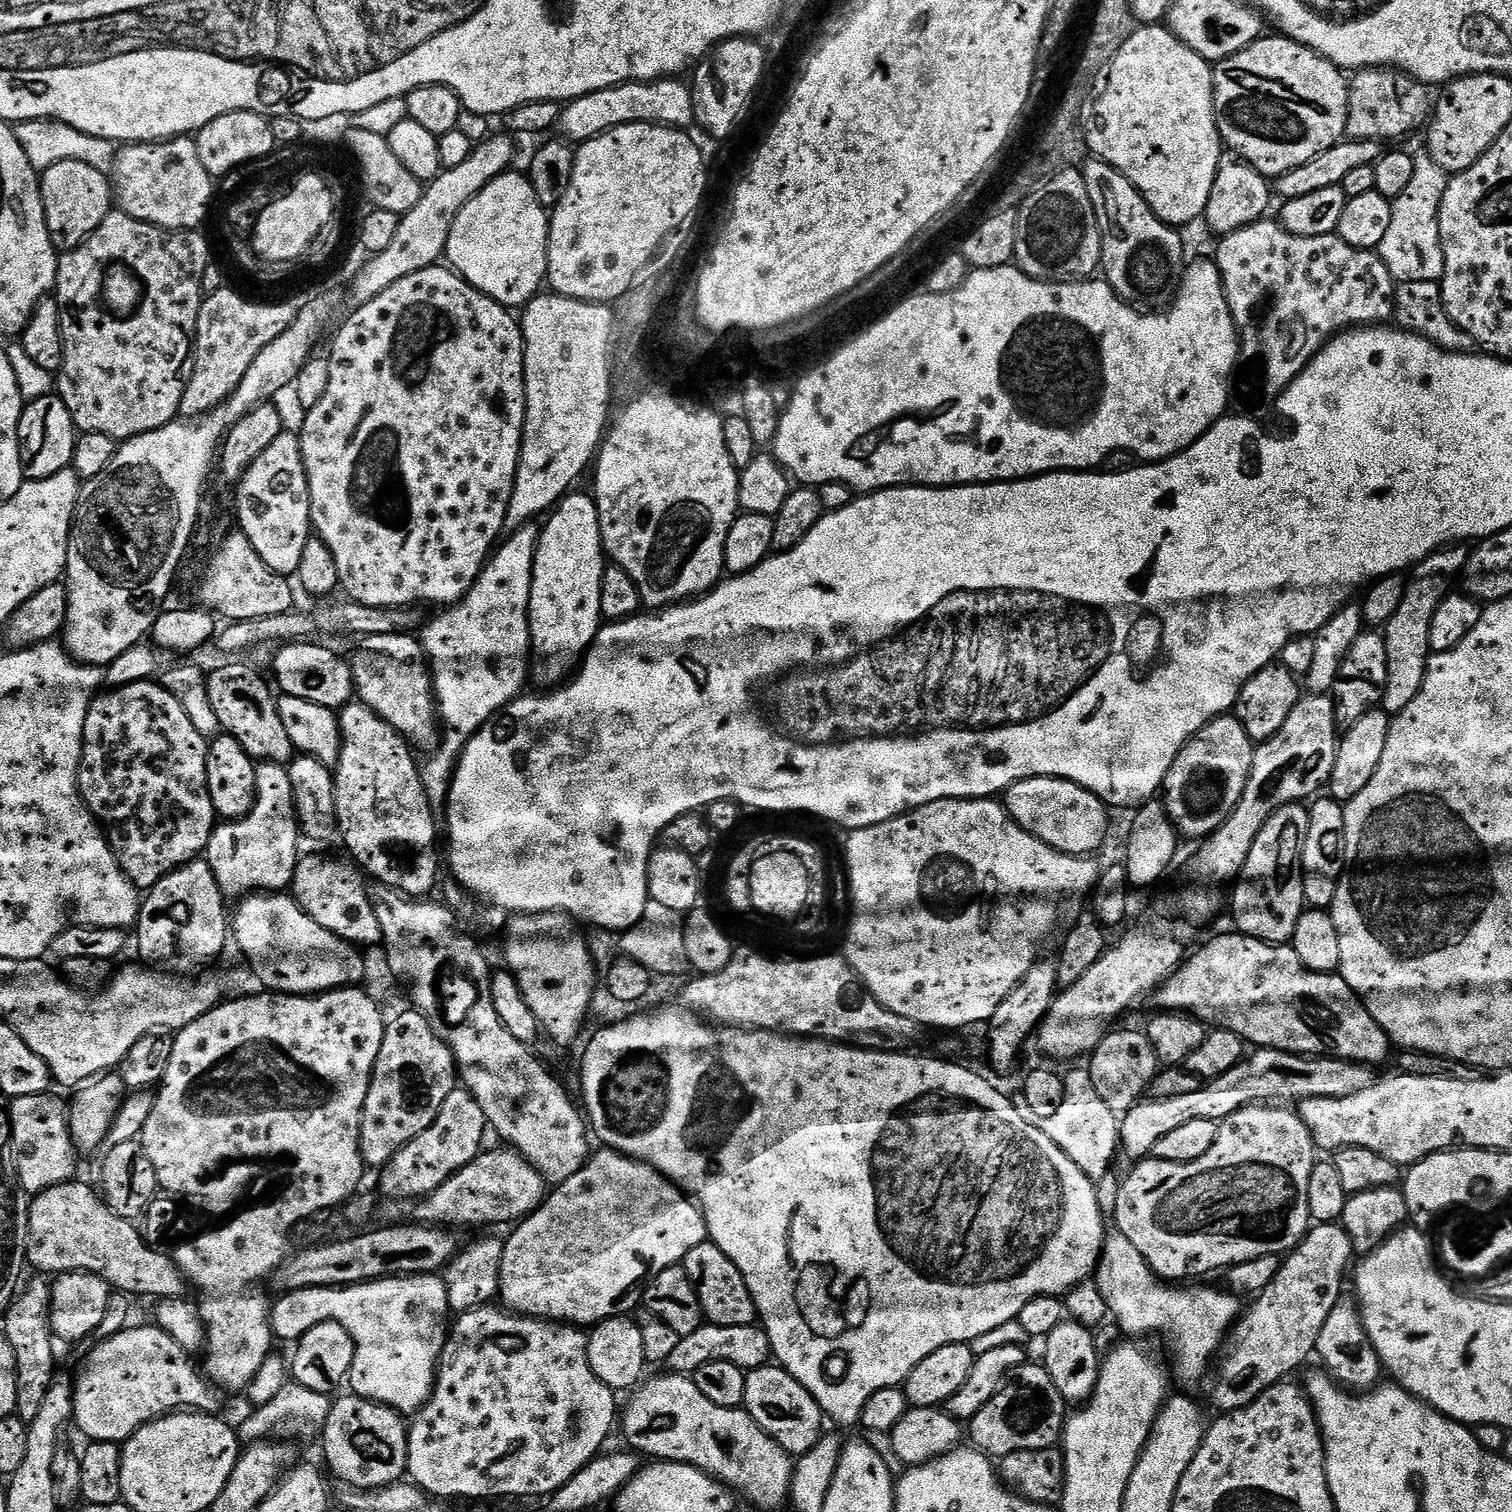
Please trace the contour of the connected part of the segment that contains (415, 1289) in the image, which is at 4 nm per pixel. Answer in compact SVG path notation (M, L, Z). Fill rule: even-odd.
M396 1274L391 1278L381 1278L378 1280L370 1280L366 1284L349 1284L347 1286L327 1286L328 1288L304 1288L297 1287L296 1291L290 1292L279 1297L275 1303L272 1312L272 1323L274 1332L277 1337L280 1336L284 1340L299 1341L302 1332L300 1328L300 1320L296 1316L316 1316L312 1318L331 1318L333 1321L339 1322L343 1328L348 1331L350 1338L356 1347L354 1354L354 1362L352 1363L352 1374L350 1377L351 1391L357 1396L363 1396L365 1400L374 1400L377 1404L384 1404L388 1408L394 1409L396 1412L403 1414L405 1417L412 1418L423 1409L424 1405L432 1399L432 1389L436 1387L436 1377L440 1367L440 1356L444 1353L444 1345L448 1343L450 1335L450 1309L448 1307L448 1285L441 1277L436 1274Z

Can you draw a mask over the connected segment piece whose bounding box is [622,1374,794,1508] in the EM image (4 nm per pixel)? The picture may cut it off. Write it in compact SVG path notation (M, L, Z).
M667 1374L668 1376L660 1376L657 1380L651 1380L651 1378L645 1379L643 1383L639 1385L631 1393L632 1401L628 1404L628 1409L623 1409L622 1412L622 1424L624 1420L624 1436L629 1440L631 1447L635 1449L637 1453L652 1456L648 1458L655 1458L660 1462L671 1462L673 1464L689 1464L695 1468L701 1468L708 1475L716 1477L721 1482L726 1482L728 1487L733 1490L742 1491L748 1495L748 1500L752 1504L757 1504L760 1508L780 1508L789 1503L789 1493L792 1486L792 1478L794 1471L794 1460L793 1457L789 1456L782 1446L778 1446L778 1442L774 1442L771 1436L767 1436L763 1430L760 1429L753 1421L751 1416L748 1415L747 1411L741 1410L740 1408L723 1408L722 1406L714 1406L714 1402L710 1402L710 1398L706 1398L706 1394L702 1394L702 1390L698 1390L695 1379L689 1378L684 1374Z

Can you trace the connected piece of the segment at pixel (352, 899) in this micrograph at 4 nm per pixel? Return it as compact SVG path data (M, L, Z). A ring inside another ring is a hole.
M307 856L296 865L294 895L300 901L300 907L314 918L314 922L353 946L379 945L382 940L380 917L377 909L372 909L372 904L368 901L368 892L364 889L363 882L344 864Z

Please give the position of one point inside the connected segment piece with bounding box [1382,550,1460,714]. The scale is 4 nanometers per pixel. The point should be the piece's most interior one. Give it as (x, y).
(1408, 634)

